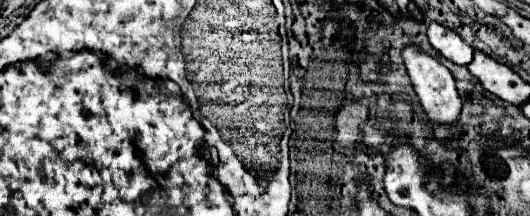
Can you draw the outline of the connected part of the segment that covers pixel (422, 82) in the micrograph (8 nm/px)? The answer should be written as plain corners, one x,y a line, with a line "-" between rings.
415,43
403,47
403,61
409,73
409,79
413,83
413,89
421,101
423,111
427,113
429,121
433,125
455,125
461,113
461,99
459,99
459,91
455,87
455,79
449,73
449,69
445,65
441,65
439,61
435,61
431,55
423,53
419,47
415,47

